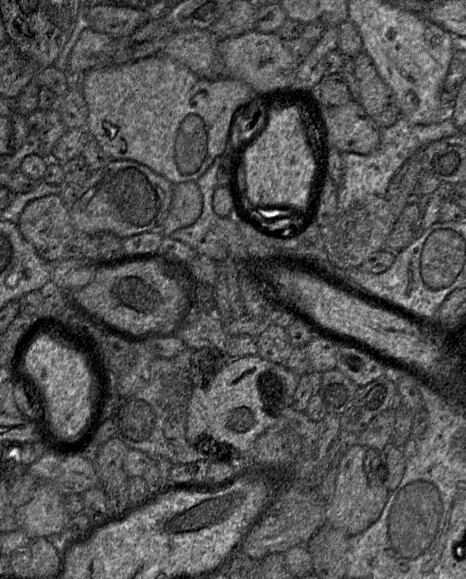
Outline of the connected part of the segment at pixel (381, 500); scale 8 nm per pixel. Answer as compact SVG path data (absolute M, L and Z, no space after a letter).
M357 443L344 453L338 465L335 491L326 501L327 523L349 536L359 534L379 518L389 492L383 479L383 469L380 468L379 452Z

